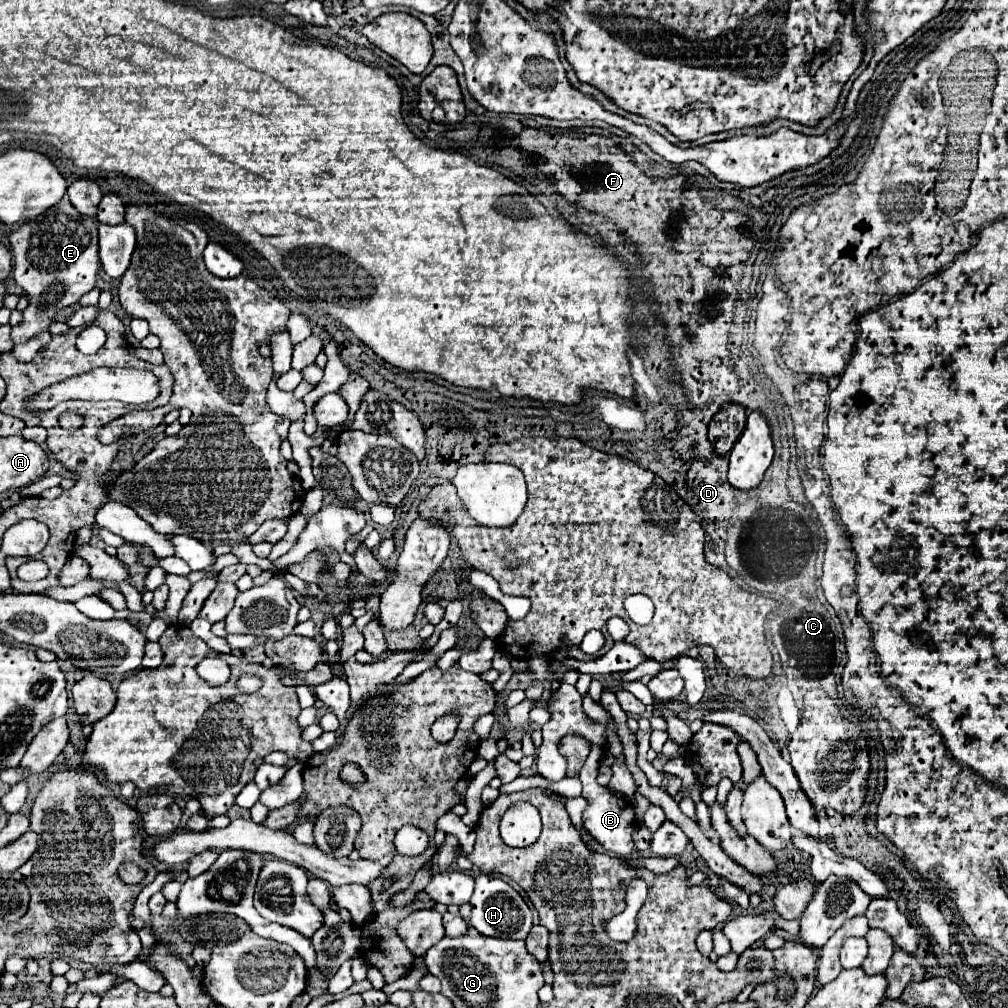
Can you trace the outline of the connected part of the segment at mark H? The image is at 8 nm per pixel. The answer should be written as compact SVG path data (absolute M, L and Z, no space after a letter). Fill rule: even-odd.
M480 874L476 876L476 888L474 896L470 898L472 916L469 925L478 930L482 936L494 936L494 938L510 938L510 940L522 940L528 936L532 928L532 912L524 898L502 878Z

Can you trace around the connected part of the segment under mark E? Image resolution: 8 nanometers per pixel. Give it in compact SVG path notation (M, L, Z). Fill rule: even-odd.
M64 198L38 218L14 230L10 234L10 244L14 254L12 278L22 286L28 302L32 302L24 310L24 322L12 328L14 344L22 344L34 334L48 330L48 324L58 310L76 304L96 286L98 270L102 268L98 258L98 224L96 220L78 214L78 210Z

